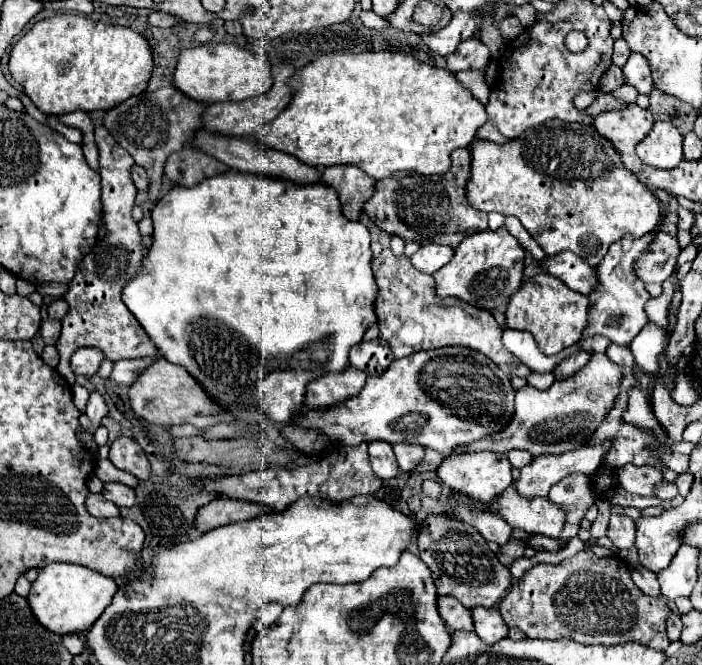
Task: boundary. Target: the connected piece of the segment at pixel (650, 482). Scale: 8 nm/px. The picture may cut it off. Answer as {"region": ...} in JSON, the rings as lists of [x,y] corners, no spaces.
{"region":[[[627,463],[617,471],[617,485],[633,495],[653,495],[655,483],[663,481],[663,475],[653,465],[633,465]]]}

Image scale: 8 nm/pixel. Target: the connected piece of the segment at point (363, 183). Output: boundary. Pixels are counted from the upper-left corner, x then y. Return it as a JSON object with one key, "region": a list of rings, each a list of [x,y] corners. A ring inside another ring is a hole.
{"region":[[[349,165],[349,167],[327,167],[325,183],[337,189],[343,205],[343,213],[347,219],[353,221],[363,213],[363,205],[375,193],[377,181],[367,173],[359,171],[359,167]]]}

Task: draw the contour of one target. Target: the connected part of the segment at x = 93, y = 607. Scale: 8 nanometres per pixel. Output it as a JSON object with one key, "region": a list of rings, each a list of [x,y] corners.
{"region":[[[51,563],[41,569],[37,581],[31,585],[31,593],[27,597],[29,607],[35,619],[55,631],[57,635],[85,633],[99,619],[105,607],[111,603],[117,585],[111,577],[91,571],[87,567],[79,567],[75,563]]]}

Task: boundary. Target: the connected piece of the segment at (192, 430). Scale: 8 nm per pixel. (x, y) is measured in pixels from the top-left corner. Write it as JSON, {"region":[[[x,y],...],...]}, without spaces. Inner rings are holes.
{"region":[[[175,425],[171,427],[171,435],[173,437],[191,437],[191,435],[201,435],[201,429],[193,425]]]}

